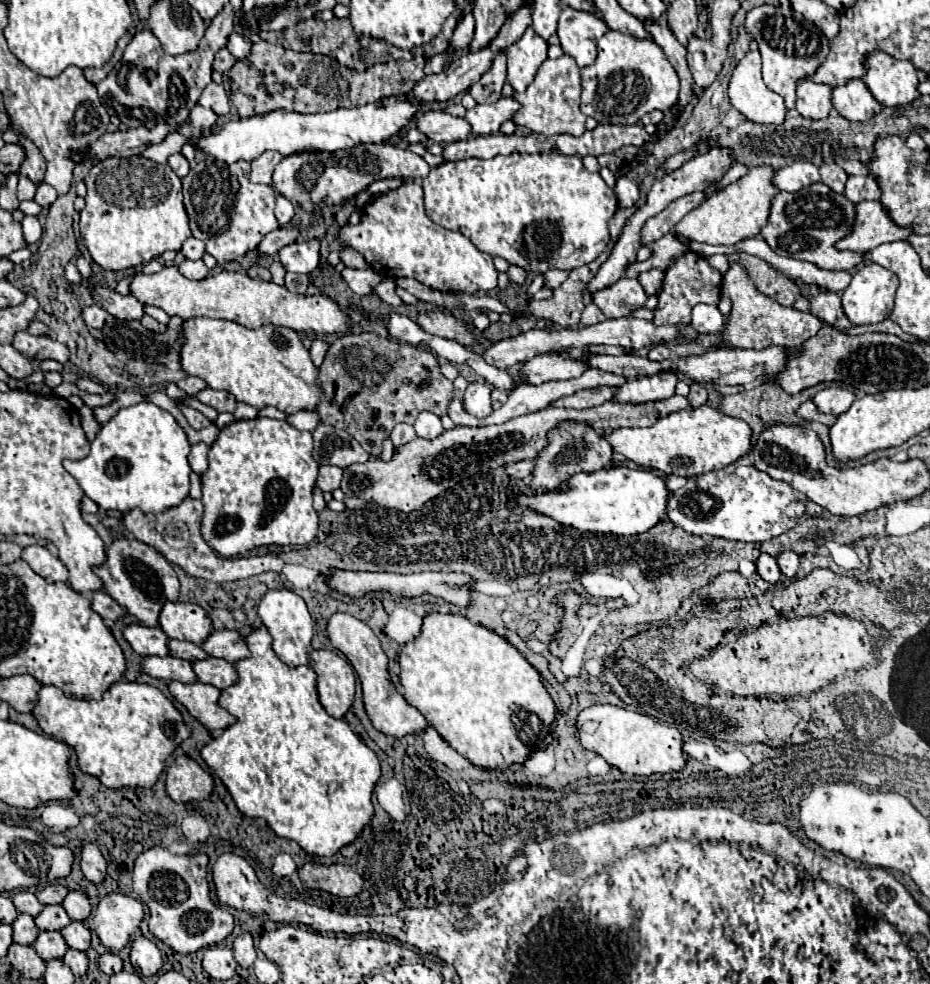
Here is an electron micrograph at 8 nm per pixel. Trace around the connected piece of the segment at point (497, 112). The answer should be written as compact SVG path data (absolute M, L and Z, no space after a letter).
M501 98L495 104L477 104L473 110L467 110L465 120L471 124L473 136L487 136L499 132L499 126L505 120L513 118L519 104L513 98Z

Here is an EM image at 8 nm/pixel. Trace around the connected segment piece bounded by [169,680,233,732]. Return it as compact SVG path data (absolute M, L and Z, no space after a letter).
M169 682L169 692L171 696L183 704L193 718L197 718L207 730L223 730L229 724L233 724L233 716L217 704L219 700L219 690L215 686L203 684L203 682L193 682L193 684L183 684L183 682Z

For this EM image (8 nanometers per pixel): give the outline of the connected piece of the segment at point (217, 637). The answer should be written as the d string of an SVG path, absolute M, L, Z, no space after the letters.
M213 630L211 636L201 644L201 648L215 658L223 658L227 662L237 662L241 658L249 658L249 650L243 642L243 636L235 630Z

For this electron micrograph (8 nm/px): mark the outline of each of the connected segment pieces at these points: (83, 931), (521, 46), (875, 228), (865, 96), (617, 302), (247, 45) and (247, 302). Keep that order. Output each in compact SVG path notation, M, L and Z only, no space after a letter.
M73 920L69 926L65 926L61 930L61 934L65 936L65 942L71 948L77 948L77 950L85 952L91 946L91 932L85 926L85 922L81 922L81 920Z
M529 26L525 34L507 48L507 82L515 92L525 92L545 60L547 42Z
M859 202L855 206L857 216L851 234L835 242L837 250L849 250L857 254L867 254L883 242L905 240L911 232L909 228L897 228L879 202Z
M849 80L847 84L835 86L833 106L849 122L865 122L883 110L861 80Z
M621 278L613 286L595 292L593 302L601 308L607 318L621 318L631 316L631 312L637 308L643 308L647 302L647 294L639 280Z
M231 34L229 36L229 42L227 42L227 50L237 60L241 60L241 58L249 56L249 52L251 52L251 40L247 36L243 36L243 34Z
M165 266L161 272L151 276L141 272L135 274L131 290L139 302L161 306L161 310L165 310L169 316L179 316L183 320L195 316L221 318L237 322L251 330L271 322L275 326L291 328L297 334L307 334L311 338L317 338L317 334L323 336L351 330L349 312L329 296L295 294L275 282L265 282L261 278L251 278L247 274L231 270L223 270L203 280L187 280L175 266Z

